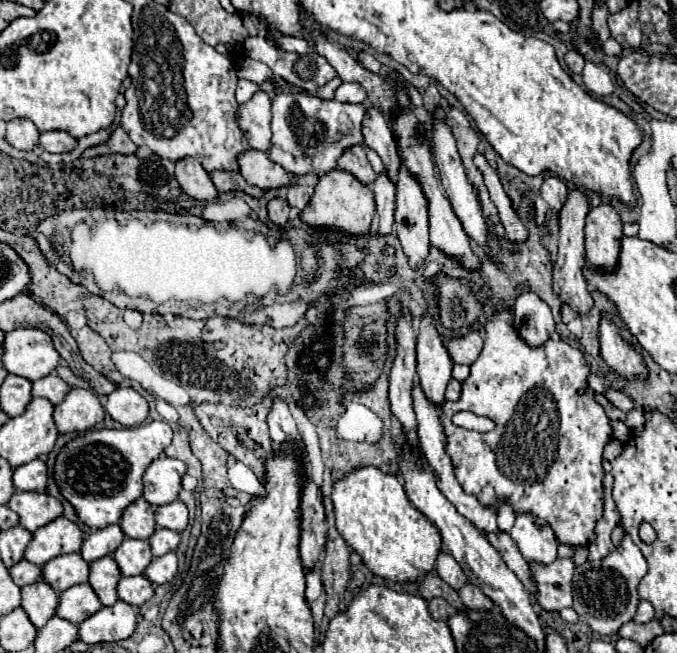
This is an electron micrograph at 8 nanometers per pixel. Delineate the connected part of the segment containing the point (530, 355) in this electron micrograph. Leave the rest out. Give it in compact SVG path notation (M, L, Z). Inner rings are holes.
M498 309L494 311L488 321L484 323L484 349L480 353L480 357L470 365L470 375L468 379L462 383L462 393L460 393L460 399L458 401L446 401L442 405L442 411L440 411L440 417L444 419L444 431L446 431L446 439L448 439L448 445L446 445L446 451L448 455L452 457L454 461L454 471L456 471L456 477L460 481L460 485L464 487L464 491L476 495L482 503L488 503L492 507L498 507L498 497L506 497L514 511L520 513L520 511L532 511L536 515L536 519L540 519L540 523L548 523L554 531L556 531L556 539L558 543L568 543L568 545L588 545L590 541L594 541L594 525L596 521L602 517L602 479L604 479L604 471L602 471L602 449L604 445L610 441L610 435L612 435L612 429L610 429L610 419L606 417L604 409L592 399L590 391L588 393L578 393L580 389L586 387L586 377L588 377L590 369L588 369L588 363L584 361L584 355L568 345L566 341L562 339L550 339L546 341L544 345L540 347L530 347L520 335L518 335L518 329L514 327L514 313L510 309ZM458 411L470 411L470 413L476 413L476 415L482 415L482 417L488 417L496 423L494 431L490 433L478 433L478 431L468 431L468 429L462 429L462 427L456 427L452 423L452 415L458 413ZM548 421L560 421L558 427L554 431L550 431L548 427Z

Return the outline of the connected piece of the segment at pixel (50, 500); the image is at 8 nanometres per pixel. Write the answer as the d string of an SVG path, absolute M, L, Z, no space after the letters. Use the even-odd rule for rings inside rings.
M16 491L10 497L8 507L20 517L18 525L30 533L34 533L38 527L42 527L62 515L62 505L48 493Z

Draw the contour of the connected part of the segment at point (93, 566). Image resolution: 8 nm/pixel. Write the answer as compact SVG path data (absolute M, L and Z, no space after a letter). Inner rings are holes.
M108 555L102 559L96 559L94 563L90 563L90 577L88 583L94 589L94 593L98 595L100 603L110 607L118 601L116 595L116 583L120 579L120 569L116 567L116 561Z

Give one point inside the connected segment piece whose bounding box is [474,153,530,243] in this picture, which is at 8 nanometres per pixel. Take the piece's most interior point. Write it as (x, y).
(516, 230)

